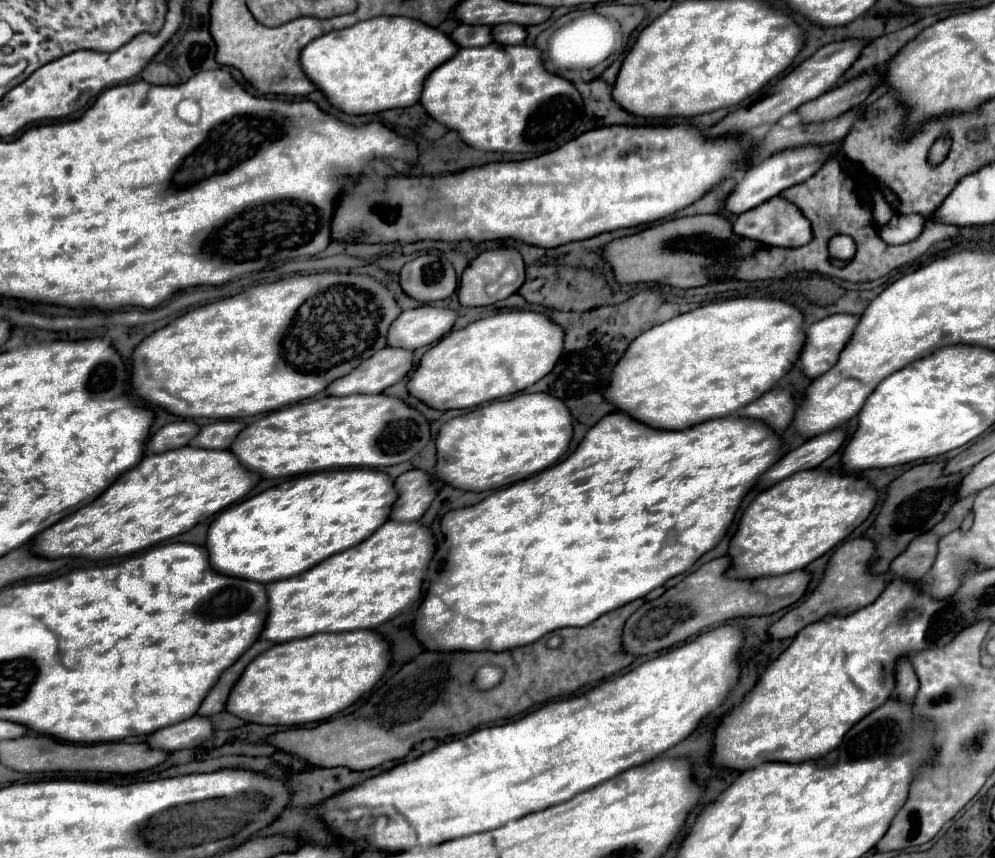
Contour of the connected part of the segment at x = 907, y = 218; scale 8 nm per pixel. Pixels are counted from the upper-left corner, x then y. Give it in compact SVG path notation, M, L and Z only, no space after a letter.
M901 215L901 217L893 217L885 227L879 229L879 235L889 245L909 243L909 241L913 241L921 233L923 221L925 219L921 215Z

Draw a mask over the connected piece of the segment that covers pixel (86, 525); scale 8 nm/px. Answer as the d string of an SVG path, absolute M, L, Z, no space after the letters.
M181 447L147 455L137 467L121 473L93 503L33 537L31 553L43 559L81 557L91 561L133 555L189 531L199 521L239 501L255 487L257 479L237 463L231 451Z

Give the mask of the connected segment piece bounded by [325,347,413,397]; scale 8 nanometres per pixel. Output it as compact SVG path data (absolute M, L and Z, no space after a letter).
M385 347L355 367L343 379L333 381L327 395L343 397L349 393L381 393L383 389L401 381L413 367L413 353L407 349Z

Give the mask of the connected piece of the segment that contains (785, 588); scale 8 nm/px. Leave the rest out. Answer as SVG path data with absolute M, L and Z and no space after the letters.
M727 557L713 559L689 573L681 583L667 589L661 597L643 603L623 627L623 651L631 655L649 655L661 649L669 649L707 627L723 625L735 617L755 617L777 613L795 601L799 601L807 589L809 575L805 571L793 571L779 577L763 577L757 581L727 579Z

